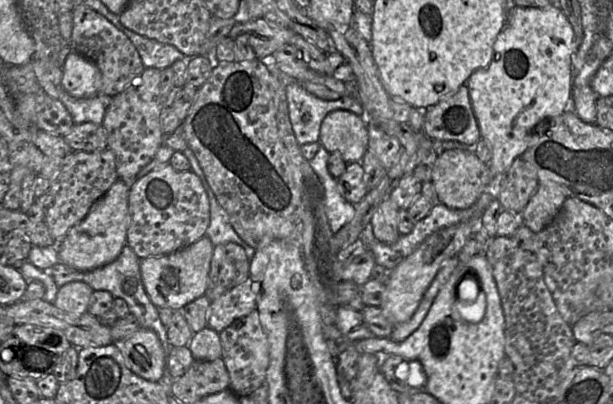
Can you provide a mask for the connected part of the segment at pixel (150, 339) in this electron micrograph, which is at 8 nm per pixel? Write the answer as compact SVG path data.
M140 328L118 344L129 370L147 381L162 381L166 375L167 356L154 331Z

